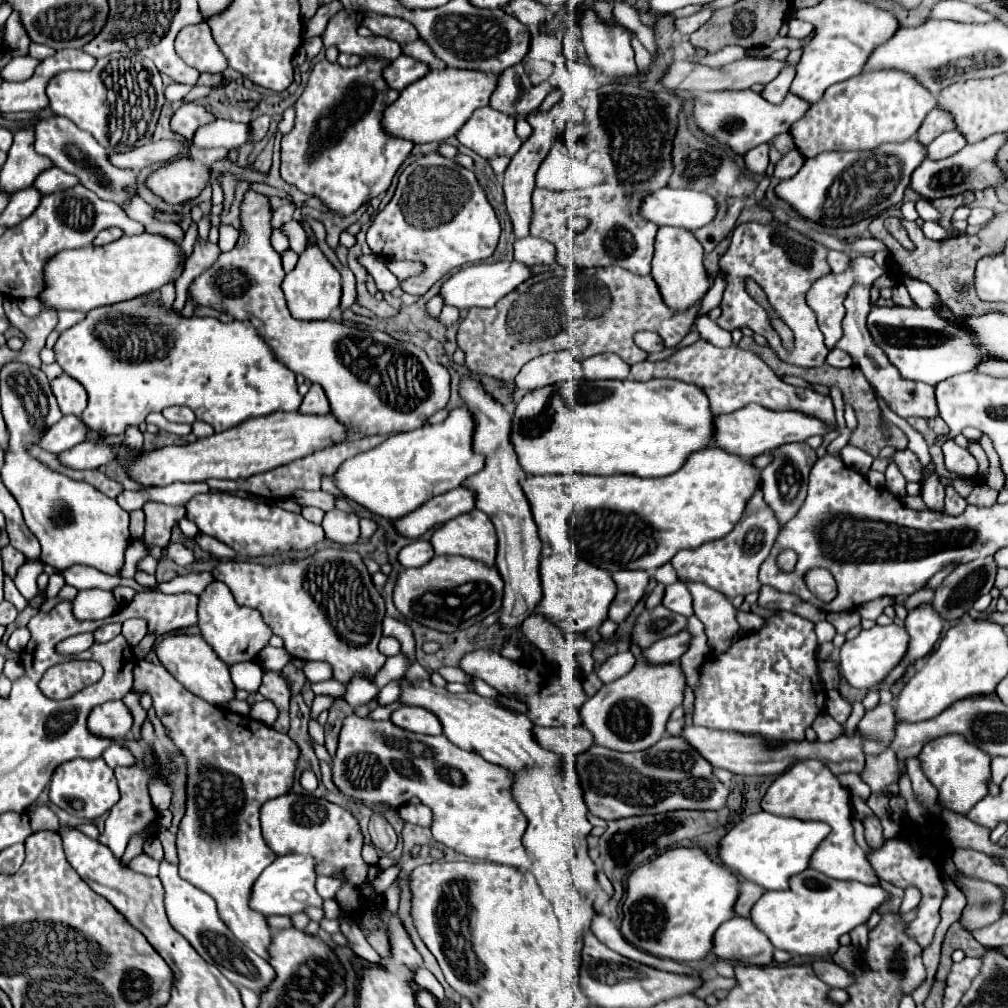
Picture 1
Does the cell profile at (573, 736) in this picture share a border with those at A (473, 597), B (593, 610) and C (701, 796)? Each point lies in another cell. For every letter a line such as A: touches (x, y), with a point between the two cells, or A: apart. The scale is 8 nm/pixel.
A: apart
B: apart
C: touches (586, 750)

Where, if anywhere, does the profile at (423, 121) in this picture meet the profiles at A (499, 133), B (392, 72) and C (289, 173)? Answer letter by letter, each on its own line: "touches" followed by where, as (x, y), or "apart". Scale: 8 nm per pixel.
A: touches (469, 118)
B: touches (413, 82)
C: touches (386, 132)

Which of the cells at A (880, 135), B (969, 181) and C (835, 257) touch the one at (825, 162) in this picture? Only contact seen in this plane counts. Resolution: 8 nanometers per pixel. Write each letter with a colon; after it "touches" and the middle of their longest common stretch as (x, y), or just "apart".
A: touches (861, 150)
B: touches (913, 171)
C: apart

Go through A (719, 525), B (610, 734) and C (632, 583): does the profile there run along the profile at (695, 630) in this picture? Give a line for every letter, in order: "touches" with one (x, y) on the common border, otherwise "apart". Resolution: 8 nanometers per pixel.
A: apart
B: touches (682, 672)
C: apart

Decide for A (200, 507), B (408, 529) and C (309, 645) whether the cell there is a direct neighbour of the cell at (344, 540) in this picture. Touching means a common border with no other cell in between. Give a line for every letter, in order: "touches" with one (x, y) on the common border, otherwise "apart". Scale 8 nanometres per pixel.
A: touches (323, 529)
B: apart
C: touches (341, 548)

